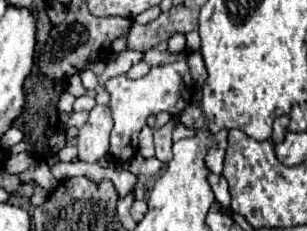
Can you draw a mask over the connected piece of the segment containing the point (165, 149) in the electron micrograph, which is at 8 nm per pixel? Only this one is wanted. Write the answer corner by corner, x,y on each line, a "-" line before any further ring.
171,118
165,126
157,128
155,130
155,156
161,160
161,162
169,162
171,160
171,146
173,146
173,140
171,140
171,132
173,128
177,126
177,120

